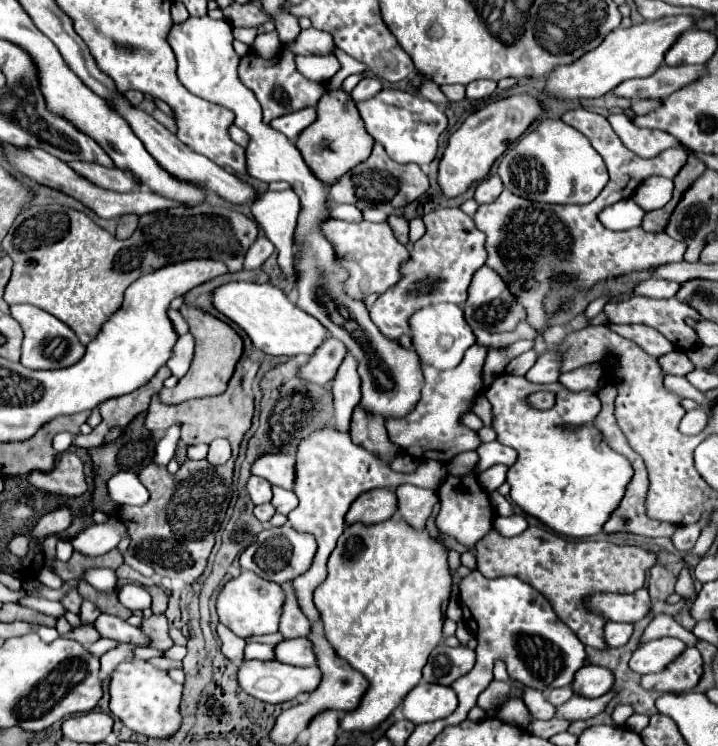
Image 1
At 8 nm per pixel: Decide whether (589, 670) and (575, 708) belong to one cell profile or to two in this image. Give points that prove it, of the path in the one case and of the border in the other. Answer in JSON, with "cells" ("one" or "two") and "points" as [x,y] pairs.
{"cells":"two","points":[[575,694],[593,699],[601,697],[606,693],[609,693],[613,688]]}

